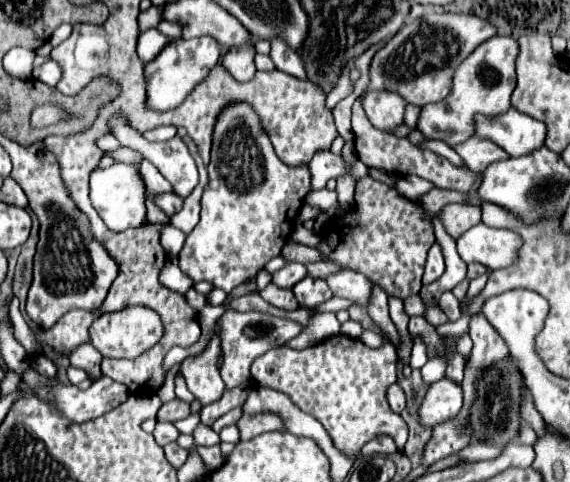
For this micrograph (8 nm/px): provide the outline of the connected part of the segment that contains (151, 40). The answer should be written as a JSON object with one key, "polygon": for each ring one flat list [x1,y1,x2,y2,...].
{"polygon":[[148,29,144,33,140,33,140,39,138,39,138,53,140,53,140,59,144,63,156,59,156,55,160,55,160,51,170,45,172,37,168,35,162,35,158,29]]}

